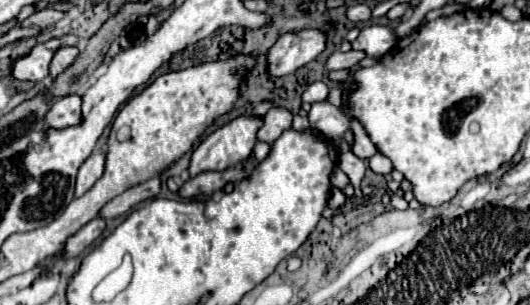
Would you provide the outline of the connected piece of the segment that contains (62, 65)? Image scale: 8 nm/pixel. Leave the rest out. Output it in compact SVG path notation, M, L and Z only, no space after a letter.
M61 46L61 48L55 52L53 60L51 60L51 66L49 66L51 76L61 74L61 72L75 60L77 54L79 54L79 48L77 48L77 46Z

